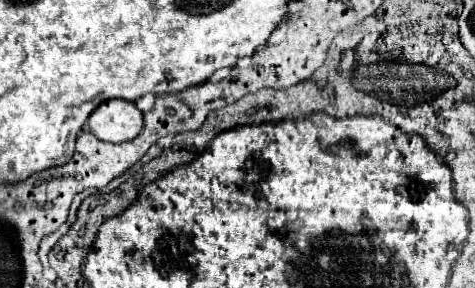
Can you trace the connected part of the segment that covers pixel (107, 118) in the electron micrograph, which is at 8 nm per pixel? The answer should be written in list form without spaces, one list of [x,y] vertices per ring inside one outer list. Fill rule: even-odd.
[[[108,100],[102,102],[88,118],[90,132],[104,142],[128,142],[134,140],[144,128],[144,116],[134,102]]]

